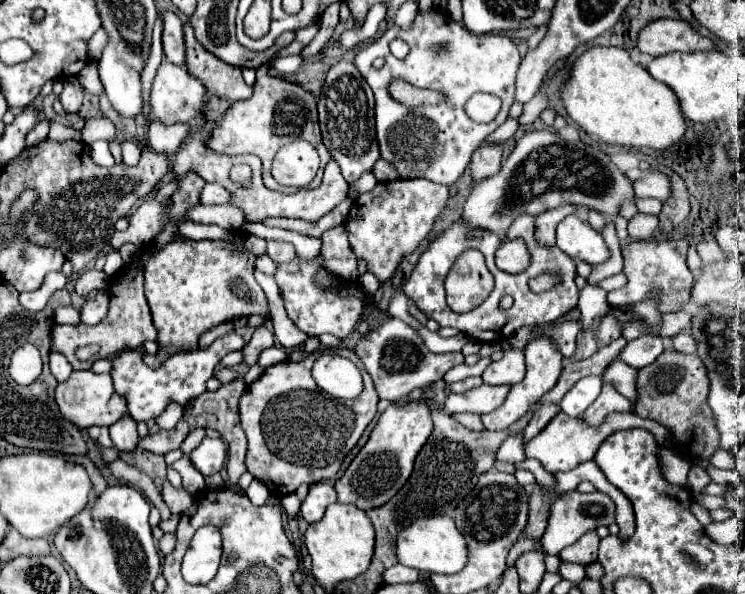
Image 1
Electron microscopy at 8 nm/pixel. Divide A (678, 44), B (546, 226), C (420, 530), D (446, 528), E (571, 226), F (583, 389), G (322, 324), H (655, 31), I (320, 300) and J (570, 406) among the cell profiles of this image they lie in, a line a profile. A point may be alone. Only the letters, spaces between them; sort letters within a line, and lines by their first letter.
A H
B
C D
E
F J
G I

